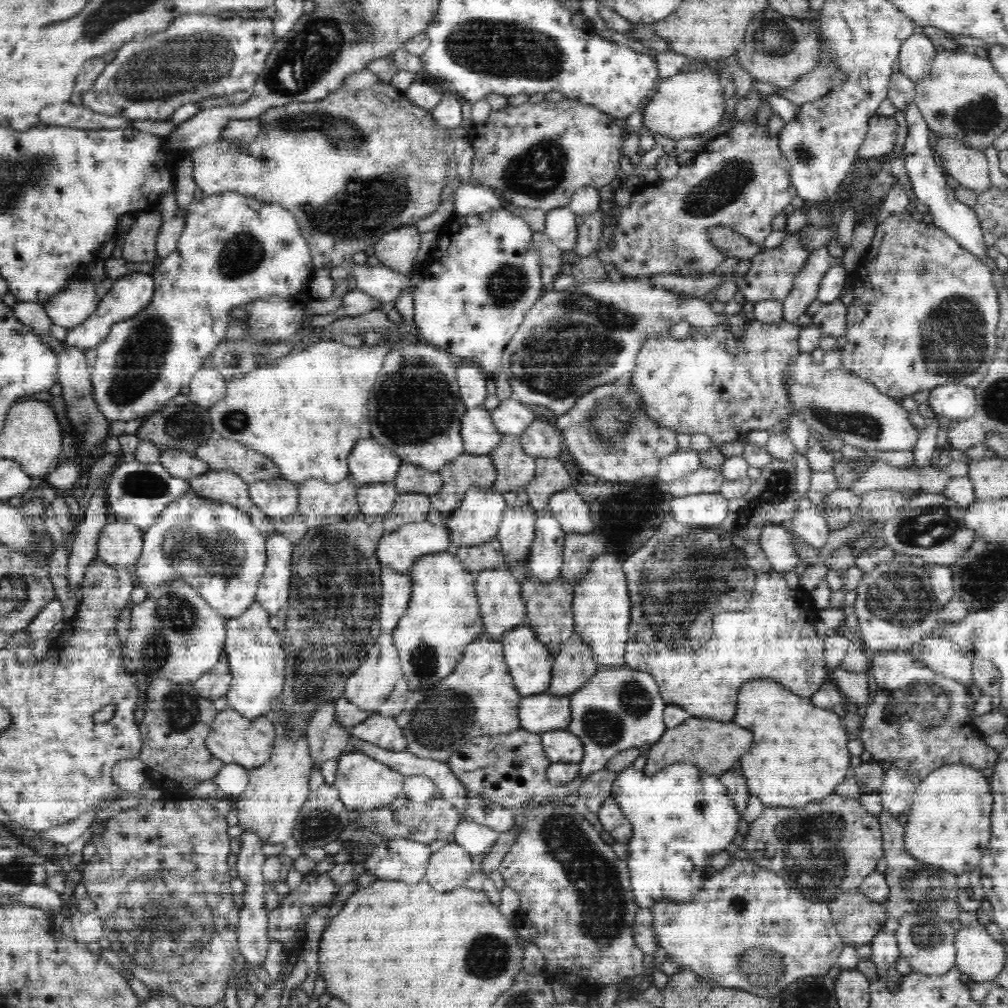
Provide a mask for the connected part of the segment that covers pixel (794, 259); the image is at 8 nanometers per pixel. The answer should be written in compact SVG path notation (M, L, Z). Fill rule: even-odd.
M798 233L788 234L778 247L771 249L765 248L760 254L752 258L750 270L741 277L731 275L731 281L736 283L739 290L748 302L756 302L761 300L784 300L792 286L794 286L794 278L798 276L798 272L804 268L808 254L812 249L808 249Z

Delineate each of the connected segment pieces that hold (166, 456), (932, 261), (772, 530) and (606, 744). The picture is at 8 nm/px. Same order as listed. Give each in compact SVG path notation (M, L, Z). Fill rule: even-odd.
M164 451L159 460L169 471L170 476L189 479L211 471L210 465L185 451Z
M906 210L886 218L880 226L877 226L869 246L868 256L864 256L859 269L859 285L854 287L856 297L847 308L847 331L841 343L844 369L850 370L861 380L874 384L874 387L878 388L879 392L900 402L905 397L912 396L917 392L943 386L952 381L962 385L966 384L966 387L972 386L972 389L984 381L990 362L994 360L994 354L996 354L999 346L997 343L997 326L999 312L1001 311L998 302L999 293L993 281L993 273L989 269L989 265L986 265L977 256L974 256L972 252L962 248L948 232L944 232L936 224L932 226L932 223L923 223L915 214Z
M781 523L764 526L758 543L776 572L786 573L794 570L800 561L792 544L792 535L782 527Z
M630 667L602 668L569 696L571 719L567 729L583 744L583 759L579 762L580 779L604 769L608 761L621 750L658 742L667 731L664 720L666 704L655 678L650 673Z

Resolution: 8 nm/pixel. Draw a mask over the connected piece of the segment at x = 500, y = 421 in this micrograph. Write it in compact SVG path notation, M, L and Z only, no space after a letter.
M515 399L501 401L500 405L491 411L494 427L502 435L519 436L538 417L538 408Z

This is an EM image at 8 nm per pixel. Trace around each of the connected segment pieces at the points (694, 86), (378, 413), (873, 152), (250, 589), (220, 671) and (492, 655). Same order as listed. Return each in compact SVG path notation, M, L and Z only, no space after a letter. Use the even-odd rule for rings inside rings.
M680 72L665 78L658 86L643 112L643 125L651 134L667 135L675 141L692 137L717 126L724 112L724 86L714 72Z
M423 341L392 350L384 358L383 368L375 380L367 402L371 436L387 450L398 455L404 463L437 471L465 453L461 420L467 409L462 403L457 367L454 366L452 358L453 355L449 352Z
M875 114L869 120L866 138L857 152L858 157L874 161L891 153L898 138L896 130L898 130L898 122L894 117Z
M186 491L181 497L162 512L156 523L144 530L141 555L131 566L135 574L134 586L141 586L148 593L168 580L185 579L226 620L240 616L256 601L267 561L267 537L254 526L249 514L238 511L232 504L204 500L192 491Z
M223 653L214 668L193 683L194 690L200 696L213 701L227 694L232 680L227 659L228 656Z
M481 637L466 648L454 672L432 690L412 691L395 720L408 740L408 752L447 762L451 753L474 736L506 734L520 728L518 711L522 699L505 663L500 640Z

